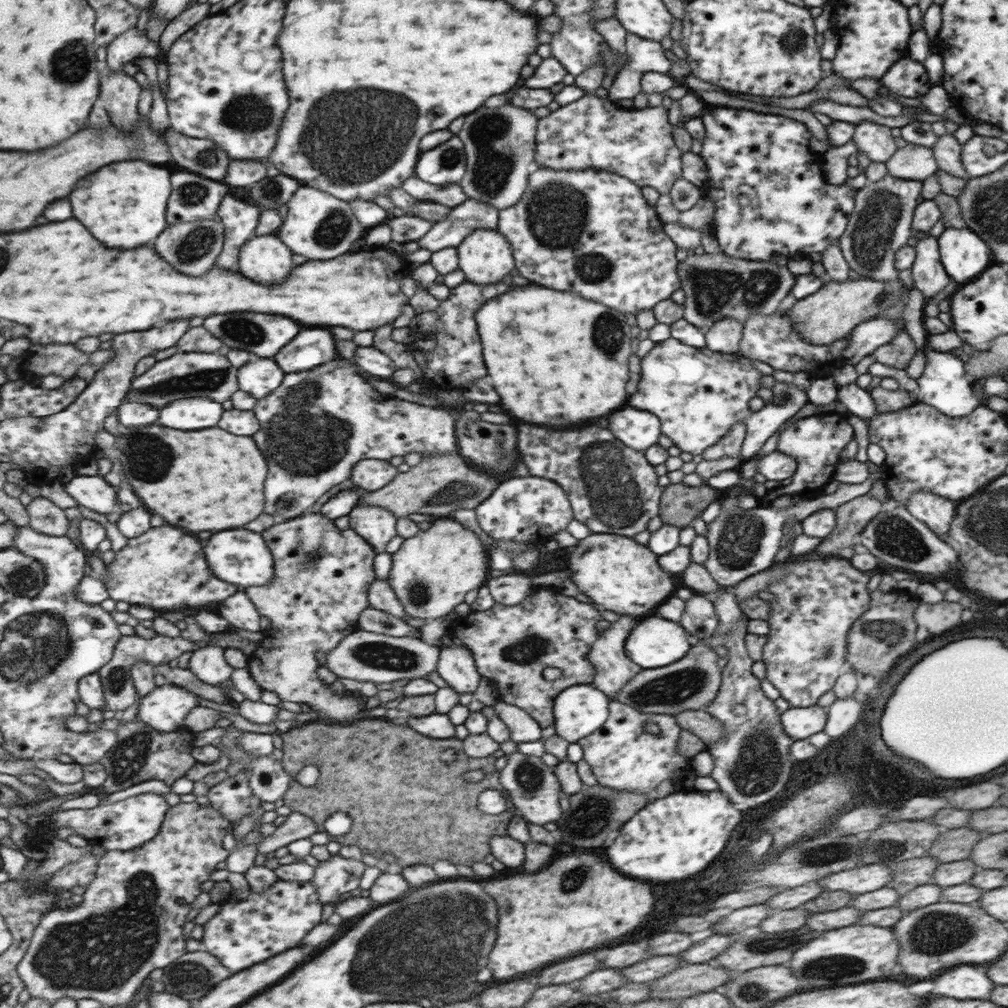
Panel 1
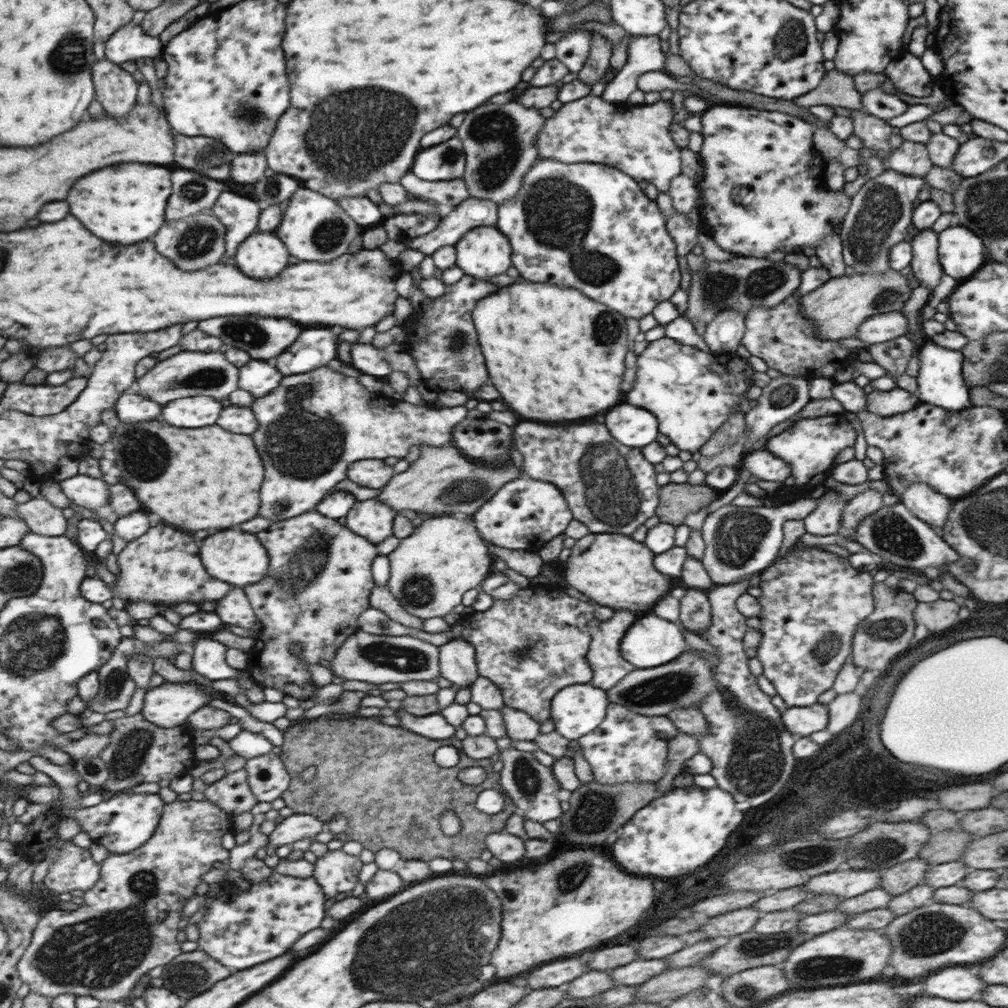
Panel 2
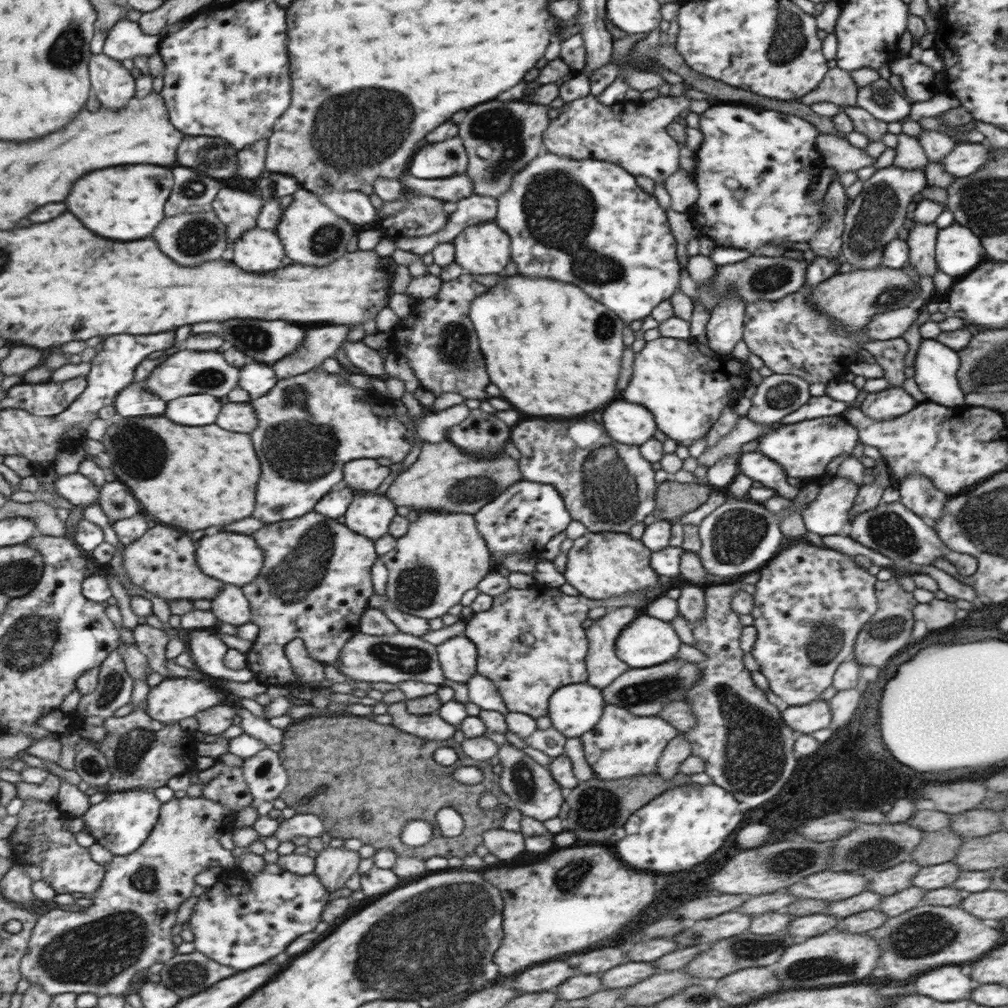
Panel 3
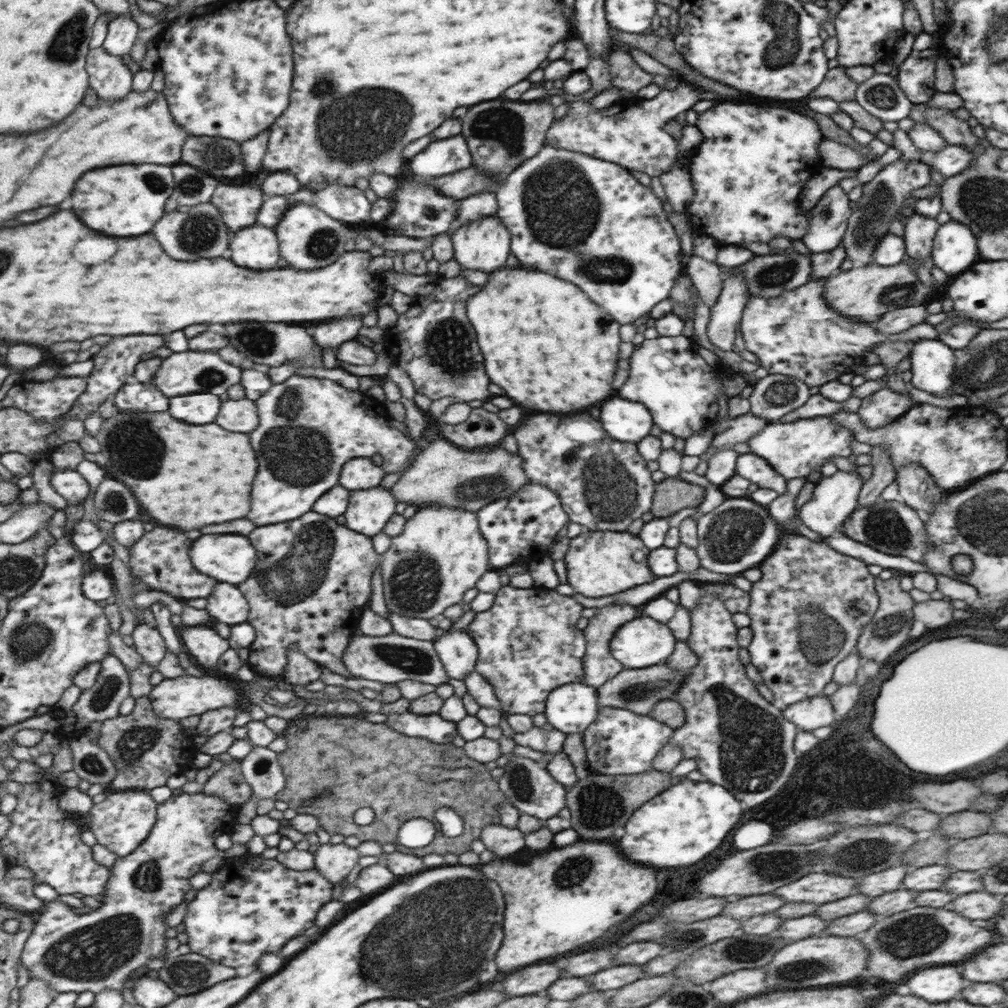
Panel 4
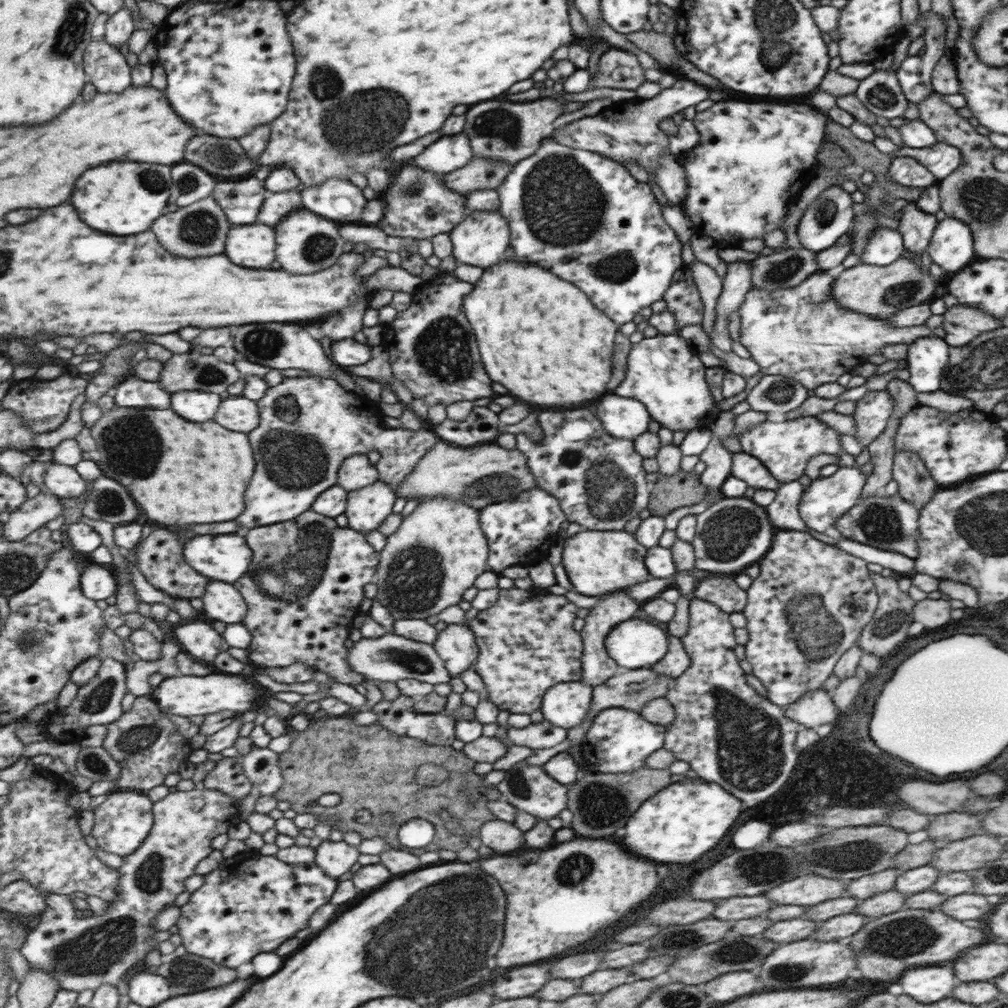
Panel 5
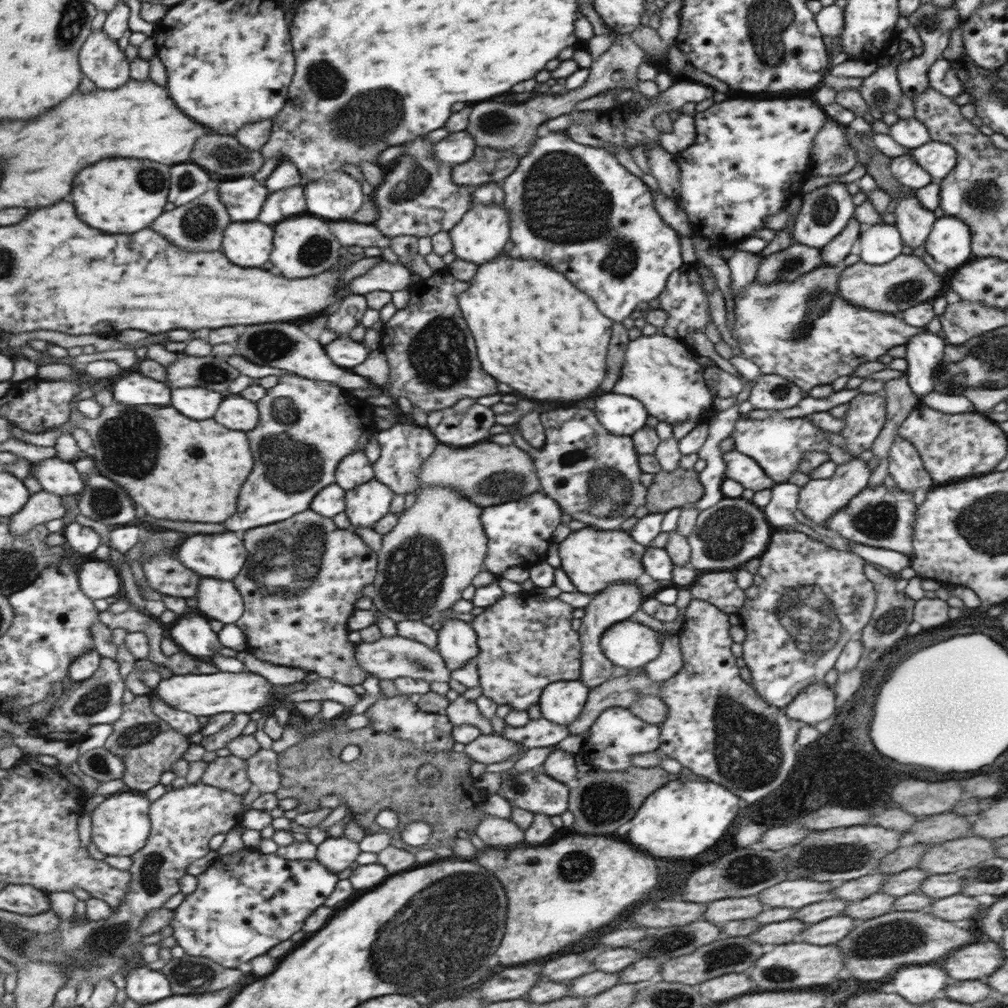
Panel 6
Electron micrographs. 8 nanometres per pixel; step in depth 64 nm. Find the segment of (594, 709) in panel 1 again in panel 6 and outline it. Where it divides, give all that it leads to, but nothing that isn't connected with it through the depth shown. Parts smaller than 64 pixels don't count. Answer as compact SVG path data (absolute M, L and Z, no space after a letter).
M560 680L549 684L540 696L541 716L549 722L566 726L579 714L589 691L577 680Z

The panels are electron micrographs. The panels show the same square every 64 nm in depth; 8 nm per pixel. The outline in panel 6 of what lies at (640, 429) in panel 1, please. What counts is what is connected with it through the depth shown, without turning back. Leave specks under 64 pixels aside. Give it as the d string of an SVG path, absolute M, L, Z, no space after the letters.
M601 394L593 404L603 428L615 436L631 436L648 416L641 402L622 394Z

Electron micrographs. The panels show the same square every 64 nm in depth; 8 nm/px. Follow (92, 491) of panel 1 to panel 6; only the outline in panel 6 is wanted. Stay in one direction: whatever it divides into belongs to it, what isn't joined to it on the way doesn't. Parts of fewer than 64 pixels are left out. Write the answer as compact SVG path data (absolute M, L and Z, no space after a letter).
M59 457L35 463L34 476L43 489L61 496L81 495L86 485L75 463Z

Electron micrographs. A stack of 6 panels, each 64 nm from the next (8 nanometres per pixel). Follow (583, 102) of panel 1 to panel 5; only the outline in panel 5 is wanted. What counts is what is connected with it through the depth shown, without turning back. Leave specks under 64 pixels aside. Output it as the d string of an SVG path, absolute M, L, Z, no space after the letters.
M688 79L679 80L674 83L671 88L665 88L661 90L656 96L651 99L636 100L636 101L624 101L619 102L616 105L612 105L599 112L597 115L584 117L571 124L565 124L559 129L555 129L555 132L551 133L553 140L558 141L559 144L567 145L576 149L591 151L599 153L601 156L610 158L611 160L618 161L623 164L627 161L635 161L639 166L642 166L647 172L653 172L658 165L658 160L668 152L667 148L667 133L661 130L659 124L665 119L670 120L667 116L672 116L675 112L683 111L687 106L694 106L698 102L707 99L707 94L710 89L702 87L693 81Z

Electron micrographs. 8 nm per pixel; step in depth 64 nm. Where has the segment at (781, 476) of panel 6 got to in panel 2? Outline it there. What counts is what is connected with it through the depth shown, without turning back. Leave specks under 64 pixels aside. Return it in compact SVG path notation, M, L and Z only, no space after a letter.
M843 413L836 415L819 416L815 418L803 418L795 421L778 434L766 438L763 450L770 452L777 458L782 458L790 466L790 475L794 478L794 485L785 489L785 496L789 494L798 494L797 490L807 490L809 484L813 482L813 478L817 478L817 482L821 482L829 470L831 470L831 462L833 458L843 450L853 446L855 440L855 432L849 426L847 418Z

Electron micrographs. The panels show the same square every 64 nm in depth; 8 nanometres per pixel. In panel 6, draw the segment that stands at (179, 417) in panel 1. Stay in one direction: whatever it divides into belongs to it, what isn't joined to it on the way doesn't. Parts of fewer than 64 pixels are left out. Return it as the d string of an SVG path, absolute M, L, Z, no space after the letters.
M173 388L173 396L173 406L193 420L213 418L223 402L223 396L209 388Z

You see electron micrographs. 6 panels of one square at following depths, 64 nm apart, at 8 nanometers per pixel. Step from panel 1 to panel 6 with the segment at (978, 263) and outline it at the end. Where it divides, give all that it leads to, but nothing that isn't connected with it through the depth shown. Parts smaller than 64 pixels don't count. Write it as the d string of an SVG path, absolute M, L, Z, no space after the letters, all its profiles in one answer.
M943 215L933 221L929 234L924 242L926 253L933 258L934 262L945 264L948 273L955 272L959 267L969 262L969 256L973 256L971 251L971 232L969 226L962 220Z

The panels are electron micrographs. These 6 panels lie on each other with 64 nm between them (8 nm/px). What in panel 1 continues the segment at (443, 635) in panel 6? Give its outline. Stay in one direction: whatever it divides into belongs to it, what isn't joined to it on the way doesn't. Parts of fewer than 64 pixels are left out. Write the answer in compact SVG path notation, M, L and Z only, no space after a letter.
M465 645L440 646L436 672L459 696L473 692L479 682L473 653Z

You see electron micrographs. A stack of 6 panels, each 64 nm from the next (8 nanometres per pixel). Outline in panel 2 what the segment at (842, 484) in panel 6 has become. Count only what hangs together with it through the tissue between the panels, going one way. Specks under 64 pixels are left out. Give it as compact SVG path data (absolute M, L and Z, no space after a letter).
M833 483L833 486L816 500L815 508L802 518L805 533L812 536L836 535L841 513L846 504L847 501L839 496Z

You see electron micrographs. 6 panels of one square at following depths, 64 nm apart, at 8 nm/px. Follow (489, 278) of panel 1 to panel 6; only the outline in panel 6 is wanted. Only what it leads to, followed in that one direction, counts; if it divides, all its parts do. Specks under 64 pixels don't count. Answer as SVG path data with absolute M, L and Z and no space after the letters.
M473 204L462 216L460 222L447 232L453 254L459 260L473 262L476 265L489 263L491 258L495 258L501 252L501 248L509 240L510 230L507 224L510 224L510 215L502 204Z

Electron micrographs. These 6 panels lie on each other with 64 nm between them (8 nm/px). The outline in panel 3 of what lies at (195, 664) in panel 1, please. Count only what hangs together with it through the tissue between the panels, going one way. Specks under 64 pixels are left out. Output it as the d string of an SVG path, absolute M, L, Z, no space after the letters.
M199 629L188 632L187 649L192 651L194 663L206 677L216 681L223 679L245 682L255 678L248 669L233 670L225 665L226 652L230 649L215 630Z

